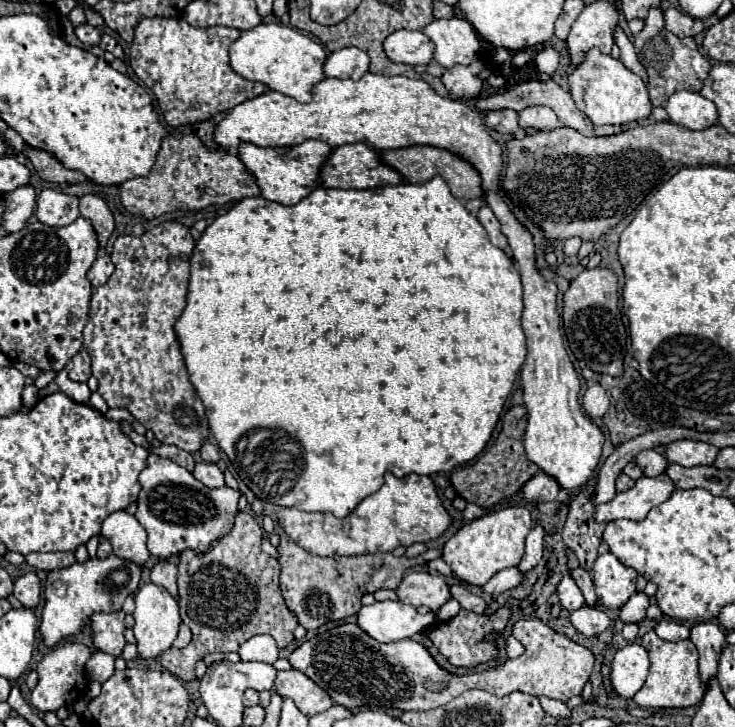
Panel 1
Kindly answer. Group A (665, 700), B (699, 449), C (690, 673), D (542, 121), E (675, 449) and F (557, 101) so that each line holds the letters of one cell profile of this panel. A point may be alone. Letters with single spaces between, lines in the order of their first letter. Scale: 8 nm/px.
A C
B E
D
F

